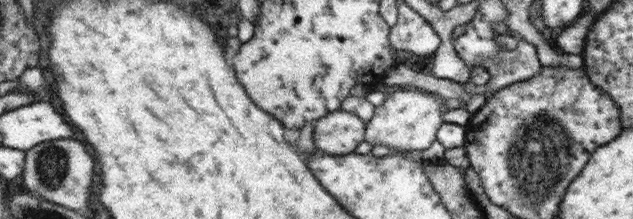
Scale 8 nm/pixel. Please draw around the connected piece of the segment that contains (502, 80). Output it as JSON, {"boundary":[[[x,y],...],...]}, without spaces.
{"boundary":[[[520,37],[514,49],[499,51],[499,55],[493,55],[493,59],[487,61],[479,61],[479,65],[489,73],[489,79],[483,85],[466,81],[465,88],[471,95],[483,95],[490,89],[500,90],[509,84],[526,80],[537,75],[541,67],[533,45]]]}

